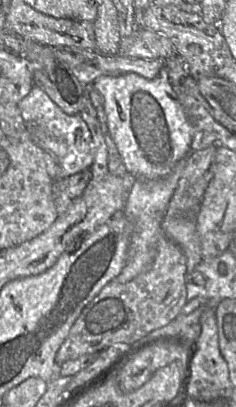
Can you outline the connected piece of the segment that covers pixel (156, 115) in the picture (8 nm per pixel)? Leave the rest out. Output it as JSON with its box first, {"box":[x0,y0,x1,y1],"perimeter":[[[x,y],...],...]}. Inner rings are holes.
{"box":[89,67,195,180],"perimeter":[[[166,67],[153,79],[128,73],[100,77],[89,87],[103,97],[107,135],[115,143],[126,171],[138,180],[168,176],[192,151],[195,129],[178,101]]]}

